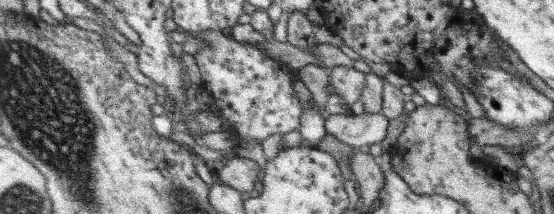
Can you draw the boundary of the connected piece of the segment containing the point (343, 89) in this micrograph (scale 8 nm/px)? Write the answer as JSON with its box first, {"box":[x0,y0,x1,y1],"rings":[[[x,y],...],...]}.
{"box":[330,65,367,105],"rings":[[[345,65],[334,67],[330,73],[330,82],[336,94],[339,94],[347,105],[355,104],[355,102],[362,100],[363,91],[367,86],[365,73]]]}

